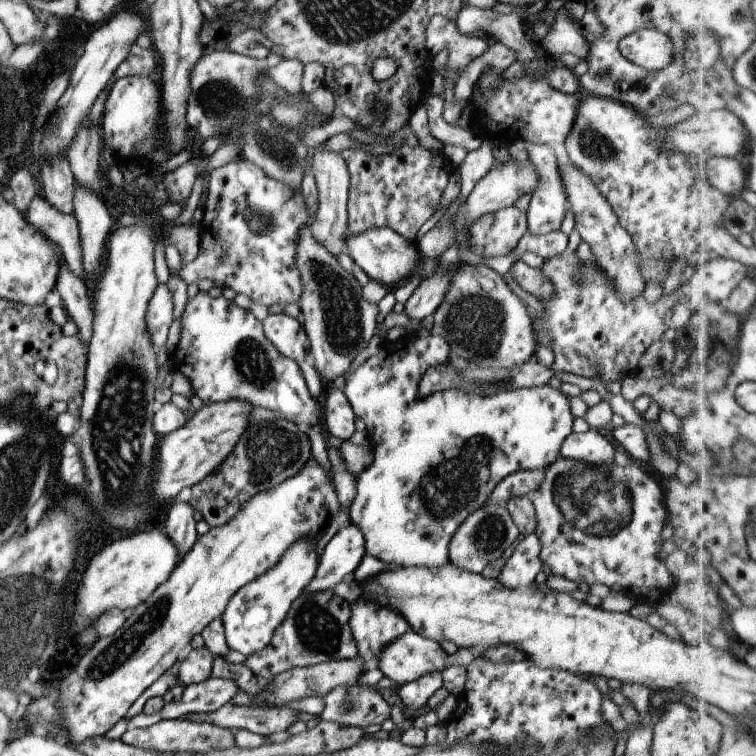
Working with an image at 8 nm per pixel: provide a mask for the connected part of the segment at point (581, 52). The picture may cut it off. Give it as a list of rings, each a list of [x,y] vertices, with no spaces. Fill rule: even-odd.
[[[562,10],[556,16],[551,32],[546,33],[537,46],[552,57],[571,52],[582,61],[587,60],[589,51],[589,42],[582,35],[580,26]]]

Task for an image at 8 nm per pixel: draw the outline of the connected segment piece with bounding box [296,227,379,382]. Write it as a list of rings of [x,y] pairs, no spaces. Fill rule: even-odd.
[[[308,227],[301,231],[297,241],[296,258],[303,282],[298,304],[305,318],[303,329],[310,341],[309,357],[319,376],[332,382],[344,375],[354,358],[367,347],[375,333],[379,308],[364,298],[358,280],[319,244]]]

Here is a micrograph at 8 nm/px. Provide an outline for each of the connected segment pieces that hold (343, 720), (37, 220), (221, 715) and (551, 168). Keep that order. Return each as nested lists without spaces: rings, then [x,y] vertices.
[[[358,682],[333,688],[323,699],[322,721],[366,728],[373,724],[381,725],[391,718],[391,706],[382,695],[360,686]]]
[[[40,195],[29,202],[24,215],[38,231],[58,244],[69,269],[82,279],[85,270],[76,217],[72,213],[61,213]]]
[[[236,705],[234,707],[220,707],[218,710],[211,713],[187,713],[182,718],[194,723],[207,722],[225,729],[230,729],[231,731],[246,729],[250,732],[268,737],[270,734],[274,734],[274,732],[287,730],[291,724],[299,721],[298,713],[298,711],[288,707],[249,707],[246,705]]]
[[[525,141],[528,159],[534,164],[539,174],[539,185],[532,194],[529,208],[525,212],[527,216],[527,231],[533,235],[545,235],[549,232],[563,229],[563,218],[567,213],[568,202],[565,188],[559,173],[558,155],[550,145]]]

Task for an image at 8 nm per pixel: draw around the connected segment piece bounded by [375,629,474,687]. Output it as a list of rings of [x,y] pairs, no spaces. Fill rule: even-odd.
[[[410,629],[406,634],[385,646],[375,666],[383,673],[383,676],[394,680],[401,687],[424,675],[442,673],[442,670],[451,664],[463,666],[467,670],[473,660],[474,656],[469,649],[460,647],[456,653],[449,655],[442,649],[439,642],[424,638],[421,634]]]

